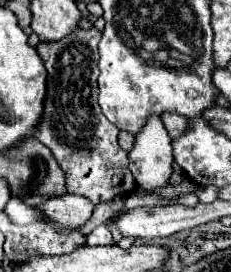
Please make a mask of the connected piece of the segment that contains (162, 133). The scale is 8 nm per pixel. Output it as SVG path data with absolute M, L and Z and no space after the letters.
M161 116L147 118L141 134L135 136L133 150L129 152L129 170L139 186L151 190L167 186L173 164L173 144Z

